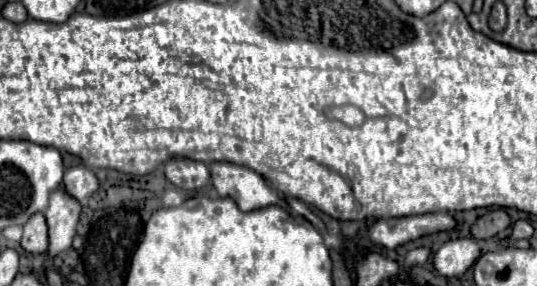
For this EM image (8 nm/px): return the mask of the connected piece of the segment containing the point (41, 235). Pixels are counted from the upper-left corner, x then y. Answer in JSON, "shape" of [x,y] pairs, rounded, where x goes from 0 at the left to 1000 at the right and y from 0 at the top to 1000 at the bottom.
{"shape":[[[69,745],[54,766],[54,780],[43,794],[43,829],[39,829],[39,864],[50,885],[73,892],[88,878],[88,780],[80,745]]]}

